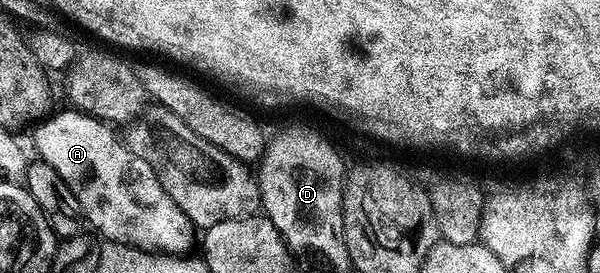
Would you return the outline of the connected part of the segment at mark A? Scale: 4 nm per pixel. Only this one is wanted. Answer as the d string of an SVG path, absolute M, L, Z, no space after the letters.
M75 107L67 108L61 113L56 111L44 117L33 128L37 129L32 133L32 141L36 144L35 156L54 167L76 196L83 220L88 220L104 236L105 242L129 245L135 249L144 249L147 253L187 254L191 250L188 248L192 245L194 234L192 221L162 191L162 183L158 183L150 163L146 163L146 159L138 156L121 138L120 142L105 122Z

